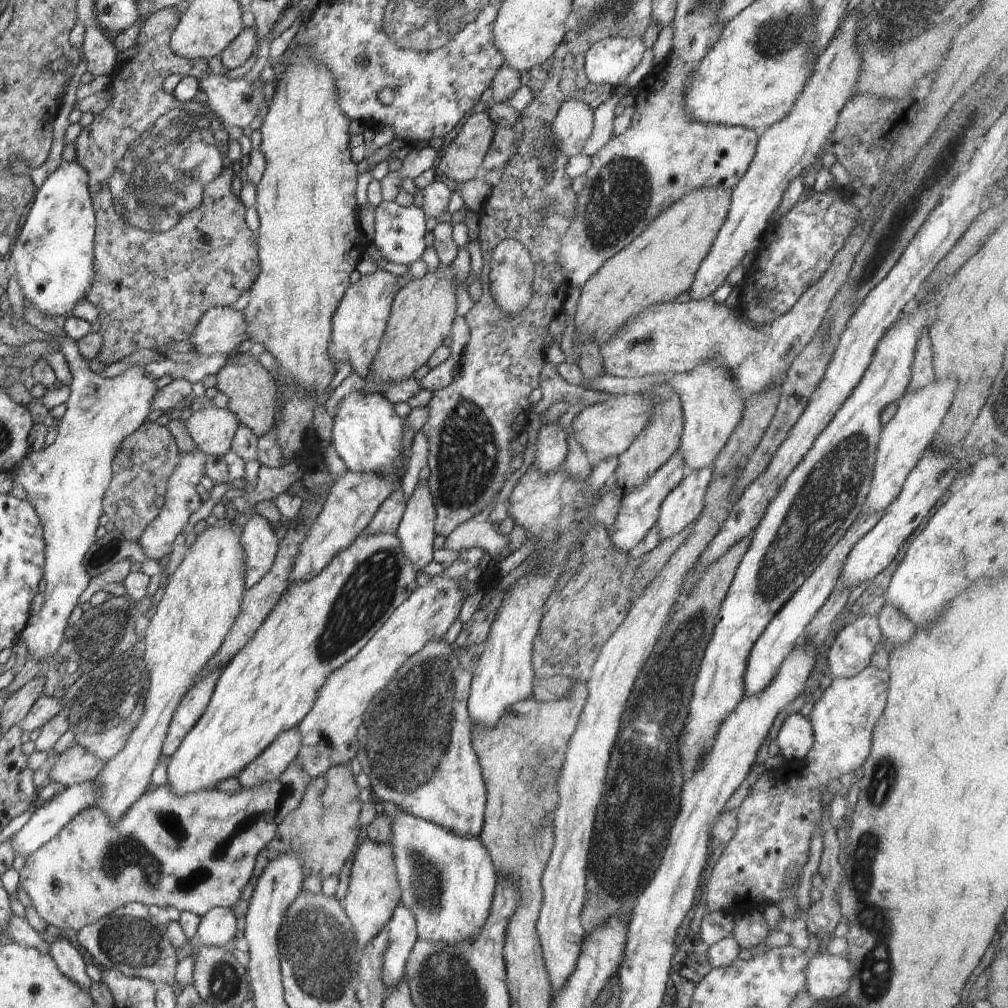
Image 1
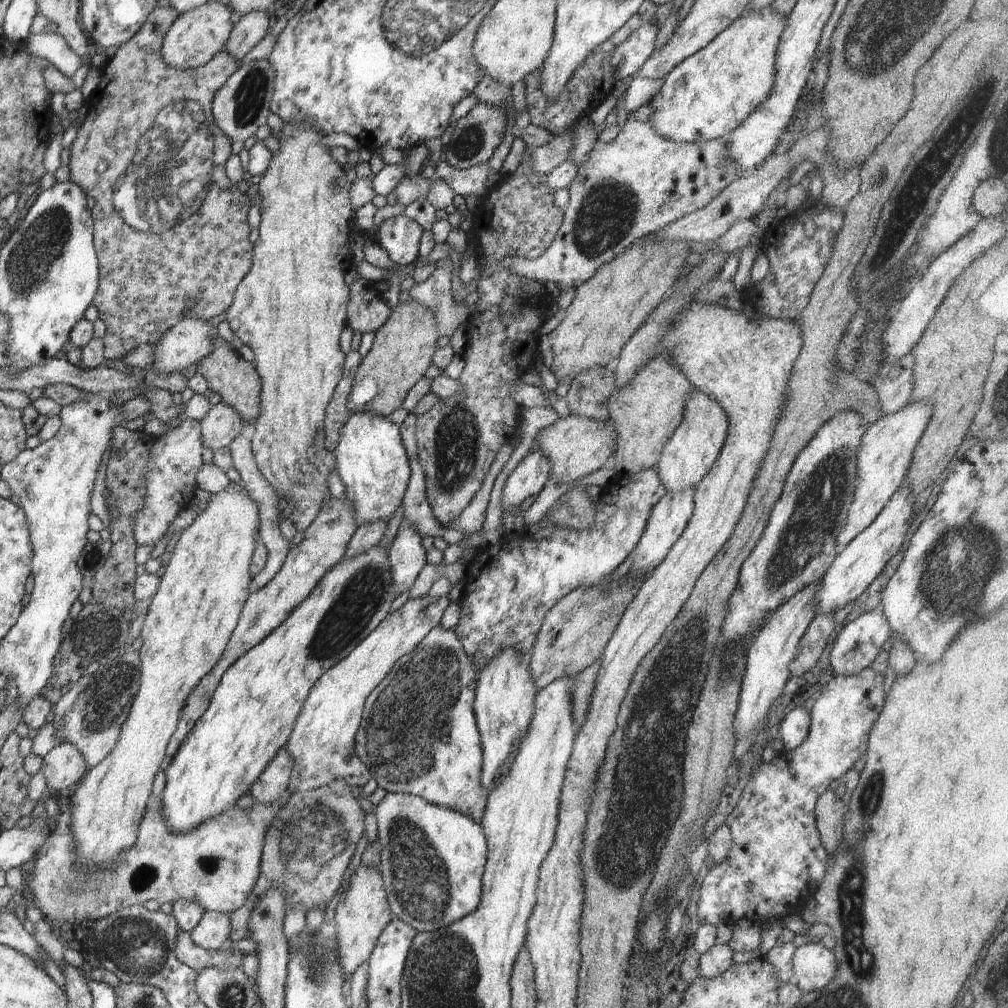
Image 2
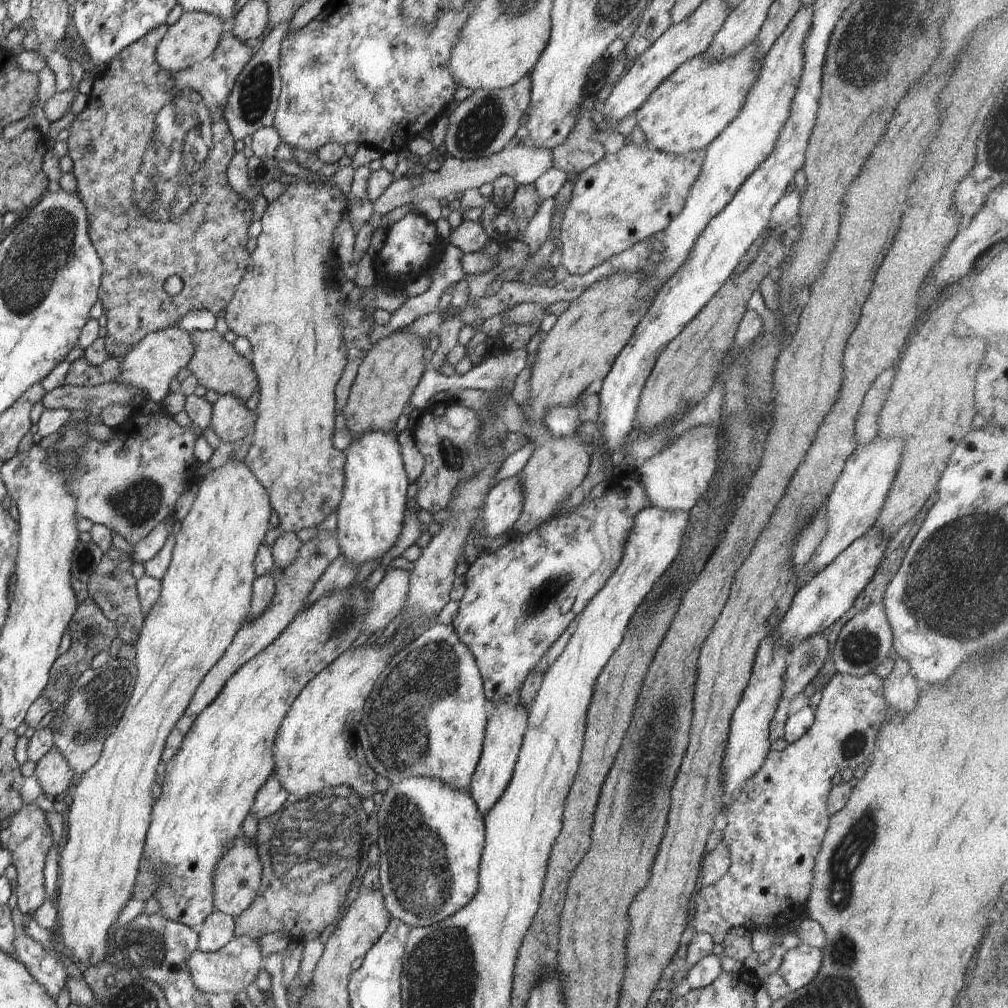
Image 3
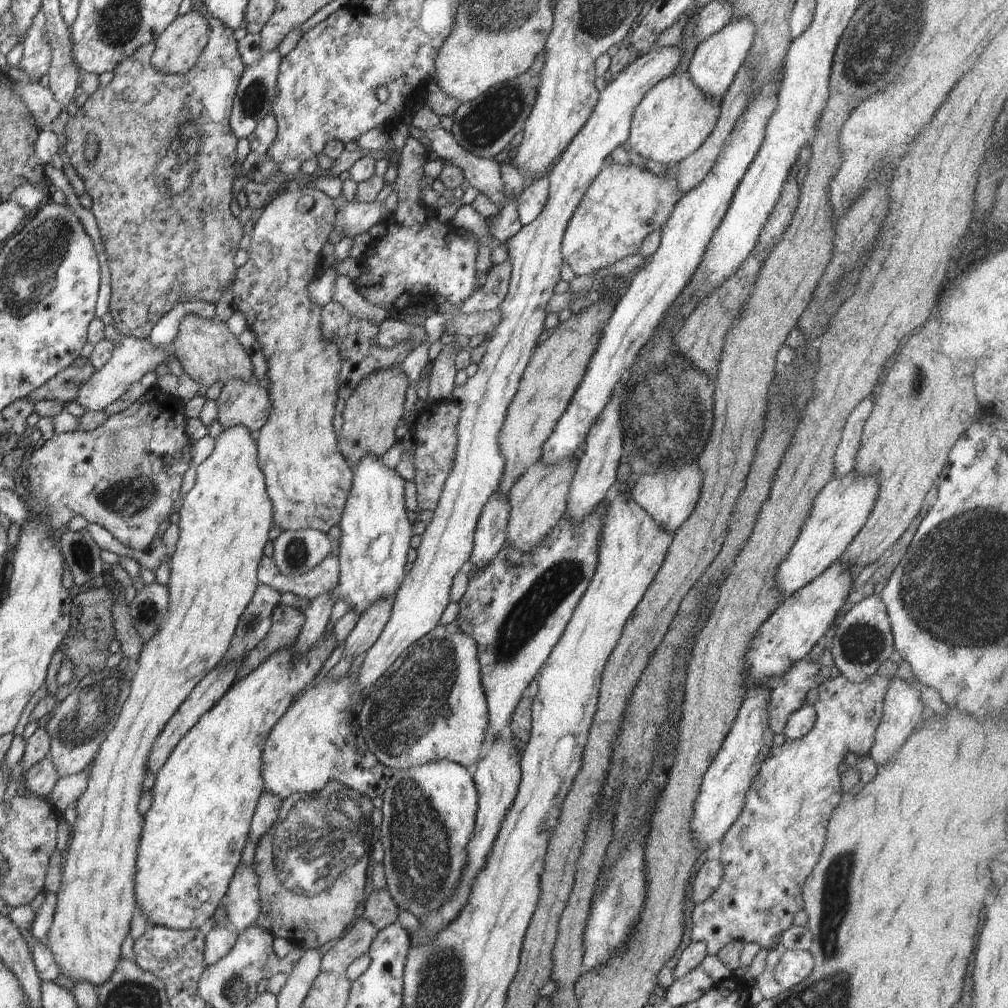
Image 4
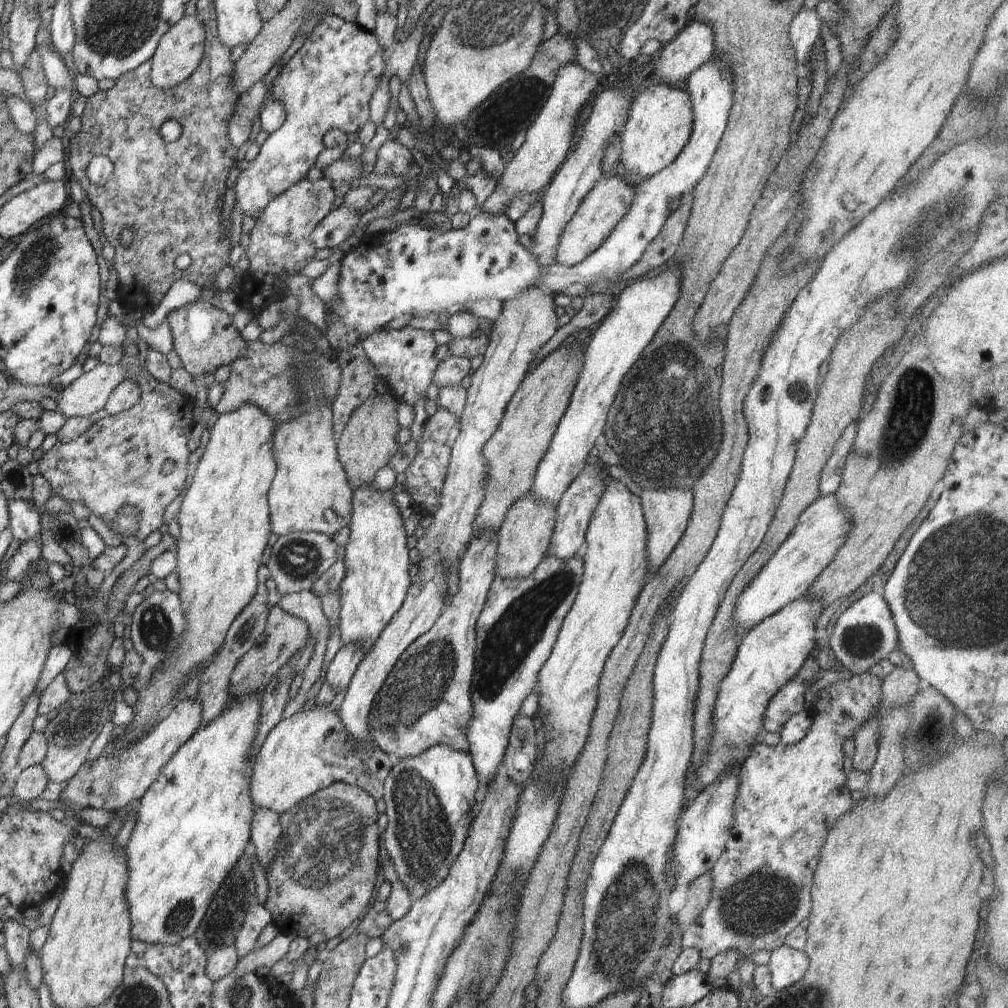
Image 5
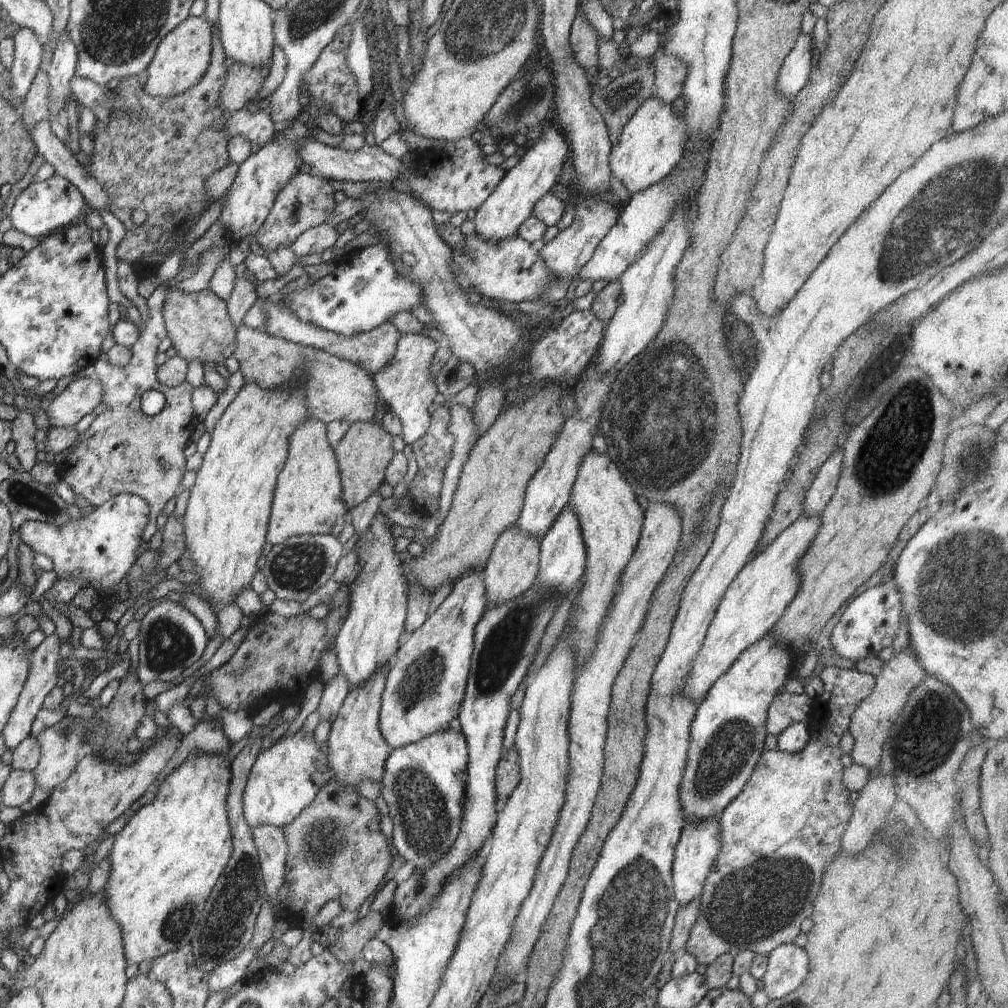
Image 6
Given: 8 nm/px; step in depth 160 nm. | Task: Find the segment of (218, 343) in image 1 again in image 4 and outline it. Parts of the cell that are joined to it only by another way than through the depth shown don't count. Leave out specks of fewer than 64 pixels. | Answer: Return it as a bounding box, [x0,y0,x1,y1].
[77,325,176,411]

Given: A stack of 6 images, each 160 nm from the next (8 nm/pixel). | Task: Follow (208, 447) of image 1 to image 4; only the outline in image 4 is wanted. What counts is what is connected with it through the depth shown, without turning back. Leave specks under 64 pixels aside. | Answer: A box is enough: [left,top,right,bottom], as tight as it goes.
[217,376,270,432]

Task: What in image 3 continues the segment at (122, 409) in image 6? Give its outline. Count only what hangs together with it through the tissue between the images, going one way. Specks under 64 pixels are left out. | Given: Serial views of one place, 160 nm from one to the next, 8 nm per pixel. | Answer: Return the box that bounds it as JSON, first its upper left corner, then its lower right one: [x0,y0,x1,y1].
[68,409,200,546]

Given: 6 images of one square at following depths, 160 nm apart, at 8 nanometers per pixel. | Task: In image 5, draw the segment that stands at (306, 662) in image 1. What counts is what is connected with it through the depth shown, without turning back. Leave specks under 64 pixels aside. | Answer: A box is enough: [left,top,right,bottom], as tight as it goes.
[125,693,261,945]

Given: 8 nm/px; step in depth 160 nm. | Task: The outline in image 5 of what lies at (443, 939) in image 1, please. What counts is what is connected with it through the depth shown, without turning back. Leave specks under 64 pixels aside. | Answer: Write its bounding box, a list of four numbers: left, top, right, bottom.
[383,745,481,901]

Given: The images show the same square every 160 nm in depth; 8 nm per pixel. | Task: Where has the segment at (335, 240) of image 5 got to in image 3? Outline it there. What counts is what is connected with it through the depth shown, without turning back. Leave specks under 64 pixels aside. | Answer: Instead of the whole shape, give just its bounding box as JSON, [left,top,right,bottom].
[372,142,553,214]

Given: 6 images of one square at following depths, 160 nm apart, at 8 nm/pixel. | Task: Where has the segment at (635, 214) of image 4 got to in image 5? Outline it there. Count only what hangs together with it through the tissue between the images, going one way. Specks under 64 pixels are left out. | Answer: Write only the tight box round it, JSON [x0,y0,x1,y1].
[556,173,636,267]

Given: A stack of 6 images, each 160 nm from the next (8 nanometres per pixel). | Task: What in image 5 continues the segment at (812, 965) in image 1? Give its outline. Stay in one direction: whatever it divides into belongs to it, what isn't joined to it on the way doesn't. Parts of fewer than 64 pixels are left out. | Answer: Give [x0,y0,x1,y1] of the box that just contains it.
[769,944,808,991]

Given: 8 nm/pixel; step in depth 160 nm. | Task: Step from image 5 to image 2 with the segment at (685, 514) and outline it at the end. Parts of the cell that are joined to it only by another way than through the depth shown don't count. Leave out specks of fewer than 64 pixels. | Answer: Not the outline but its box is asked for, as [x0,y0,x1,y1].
[658,387,727,493]

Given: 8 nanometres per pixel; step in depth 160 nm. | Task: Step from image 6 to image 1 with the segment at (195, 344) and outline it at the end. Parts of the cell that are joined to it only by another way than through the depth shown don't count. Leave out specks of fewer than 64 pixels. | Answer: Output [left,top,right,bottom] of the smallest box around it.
[216,352,278,438]

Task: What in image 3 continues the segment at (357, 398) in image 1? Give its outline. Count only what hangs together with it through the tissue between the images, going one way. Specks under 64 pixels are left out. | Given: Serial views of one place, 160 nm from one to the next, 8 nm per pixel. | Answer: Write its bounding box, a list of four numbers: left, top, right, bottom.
[337,431,410,572]

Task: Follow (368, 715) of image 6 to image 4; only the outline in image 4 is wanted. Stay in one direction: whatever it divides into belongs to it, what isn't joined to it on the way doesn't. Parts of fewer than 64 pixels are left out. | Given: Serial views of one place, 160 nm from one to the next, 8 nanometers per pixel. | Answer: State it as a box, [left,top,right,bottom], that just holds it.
[357,44,684,698]

